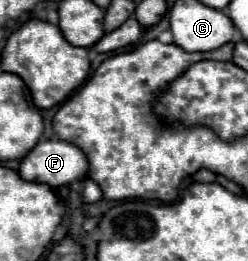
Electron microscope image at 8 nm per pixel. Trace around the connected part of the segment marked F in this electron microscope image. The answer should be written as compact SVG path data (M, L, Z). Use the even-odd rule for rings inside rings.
M58 138L40 140L22 160L18 174L28 182L42 182L52 188L70 184L86 174L86 156L74 144Z

